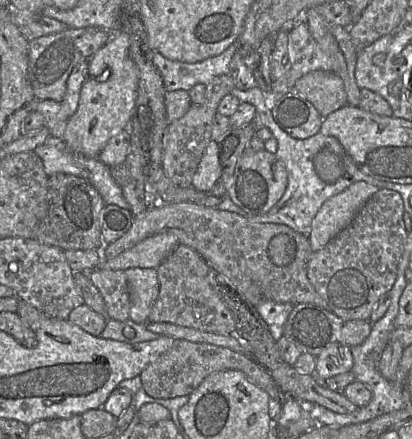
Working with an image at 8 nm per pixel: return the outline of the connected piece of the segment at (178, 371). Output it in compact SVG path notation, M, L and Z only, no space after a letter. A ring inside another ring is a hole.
M184 339L175 340L174 344L140 374L143 389L154 398L172 399L189 396L203 380L218 371L235 369L244 372L254 383L264 389L271 398L272 419L277 420L277 412L283 403L283 393L268 370L251 356L233 351L229 348L209 343L191 342Z

